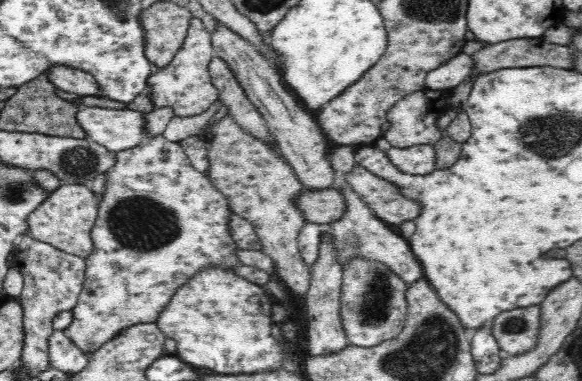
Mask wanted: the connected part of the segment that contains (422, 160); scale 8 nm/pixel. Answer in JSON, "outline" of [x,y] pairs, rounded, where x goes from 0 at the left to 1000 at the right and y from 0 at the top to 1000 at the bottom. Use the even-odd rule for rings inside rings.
{"outline":[[[725,378],[699,388],[672,386],[662,404],[672,433],[701,459],[720,462],[742,454],[747,444],[749,381]]]}

